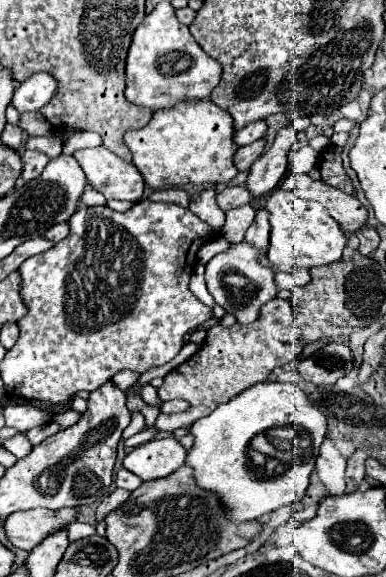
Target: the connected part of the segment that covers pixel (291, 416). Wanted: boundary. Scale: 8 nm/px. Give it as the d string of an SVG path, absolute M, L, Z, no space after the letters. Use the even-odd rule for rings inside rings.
M259 382L247 388L245 392L241 392L239 396L235 396L233 400L219 404L209 416L199 418L191 426L195 444L187 454L187 464L195 470L195 480L201 488L219 494L223 506L227 508L229 520L233 522L255 520L267 512L273 512L281 506L287 506L303 498L309 486L309 474L315 466L315 458L291 458L291 466L287 466L283 464L283 460L279 462L279 460L267 458L261 452L251 448L251 440L257 434L263 434L271 428L281 428L287 424L301 426L311 436L313 450L315 452L319 450L327 432L325 414L321 414L313 406L313 402L297 384ZM263 414L277 414L275 422L265 422L263 426Z

